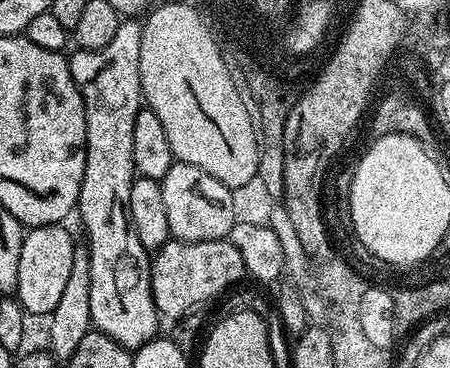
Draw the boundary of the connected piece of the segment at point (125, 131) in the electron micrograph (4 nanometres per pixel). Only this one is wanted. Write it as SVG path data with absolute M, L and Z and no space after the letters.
M126 17L121 20L116 29L116 34L112 36L112 41L108 41L108 45L104 45L104 49L96 49L95 51L75 50L75 55L69 56L70 72L76 81L76 85L82 94L84 101L84 113L86 114L86 164L84 165L84 181L80 185L80 193L78 194L78 206L76 215L82 218L82 227L86 230L88 246L90 249L90 268L92 269L92 317L91 324L97 330L103 331L108 337L112 337L112 341L116 341L121 347L129 347L137 349L143 347L148 341L152 341L158 334L158 322L160 316L154 298L152 297L152 289L150 288L150 260L146 247L140 245L140 237L136 237L134 226L130 223L130 190L136 178L134 170L134 158L132 157L132 125L136 125L136 113L143 110L144 100L142 98L142 86L140 85L140 37L142 36L142 23L137 18Z

